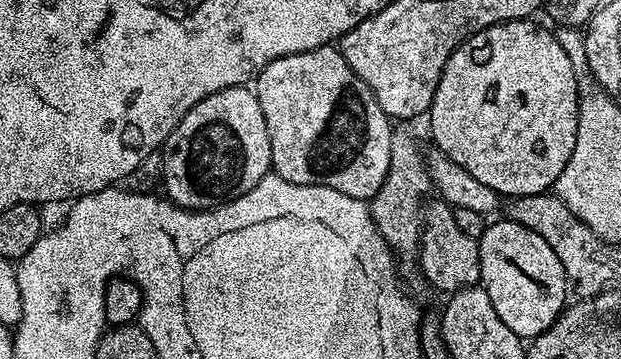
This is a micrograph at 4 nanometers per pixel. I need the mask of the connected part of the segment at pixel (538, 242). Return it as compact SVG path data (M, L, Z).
M501 221L491 226L489 223L476 239L480 285L488 292L496 316L500 316L519 338L530 340L545 330L563 309L568 279L560 260L556 260L556 252L548 248L543 238L524 228L524 224Z

